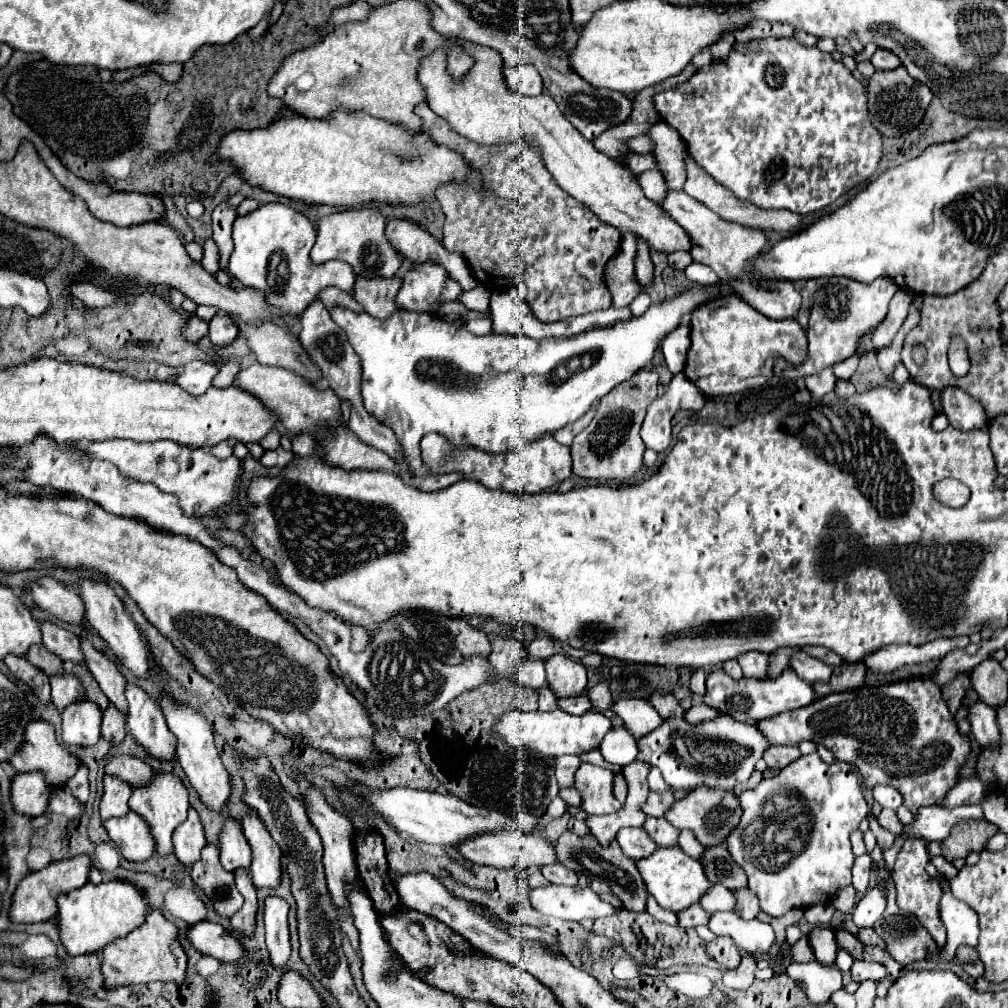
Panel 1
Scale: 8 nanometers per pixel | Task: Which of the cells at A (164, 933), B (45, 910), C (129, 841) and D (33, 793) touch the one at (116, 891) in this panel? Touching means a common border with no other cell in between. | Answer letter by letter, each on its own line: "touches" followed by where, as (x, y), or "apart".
A: touches (127, 934)
B: touches (66, 893)
C: apart
D: apart

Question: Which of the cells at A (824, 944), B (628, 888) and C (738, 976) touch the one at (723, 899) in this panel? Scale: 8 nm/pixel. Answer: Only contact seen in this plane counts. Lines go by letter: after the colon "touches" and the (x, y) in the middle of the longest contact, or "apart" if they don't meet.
A: apart
B: apart
C: apart

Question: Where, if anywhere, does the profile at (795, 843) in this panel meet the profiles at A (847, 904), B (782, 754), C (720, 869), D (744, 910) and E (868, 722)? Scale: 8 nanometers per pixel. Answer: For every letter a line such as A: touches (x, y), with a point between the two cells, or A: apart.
A: touches (839, 889)
B: touches (790, 763)
C: touches (737, 863)
D: touches (755, 895)
E: touches (854, 768)

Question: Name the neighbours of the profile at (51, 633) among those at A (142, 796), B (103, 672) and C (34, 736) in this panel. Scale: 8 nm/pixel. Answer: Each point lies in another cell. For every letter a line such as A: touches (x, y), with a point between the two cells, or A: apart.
A: apart
B: touches (82, 651)
C: apart

